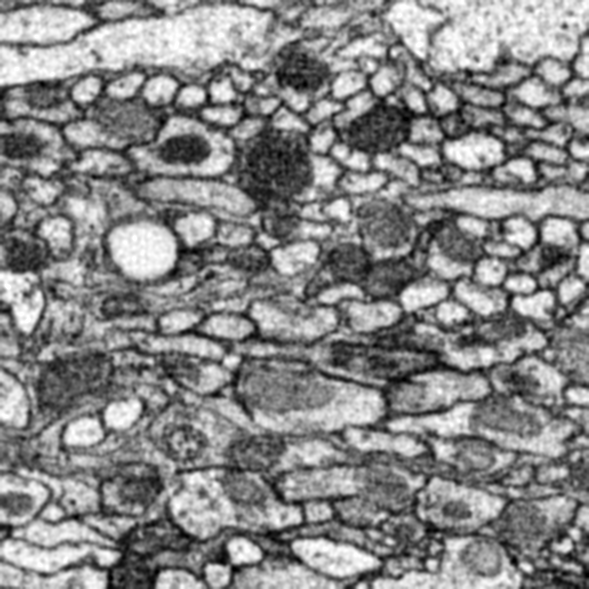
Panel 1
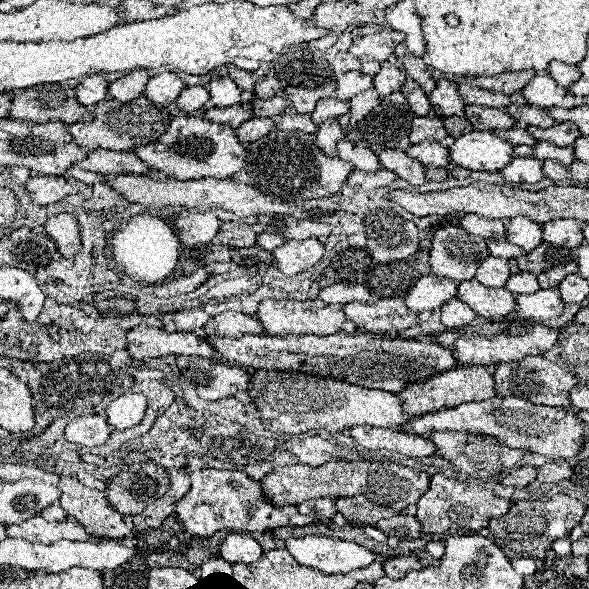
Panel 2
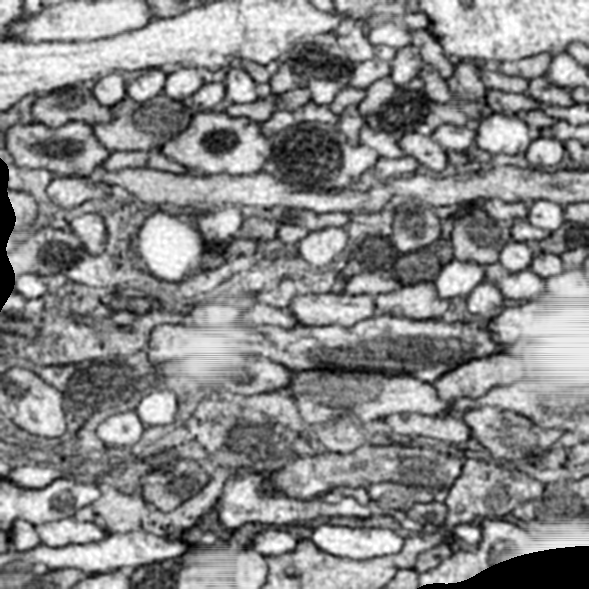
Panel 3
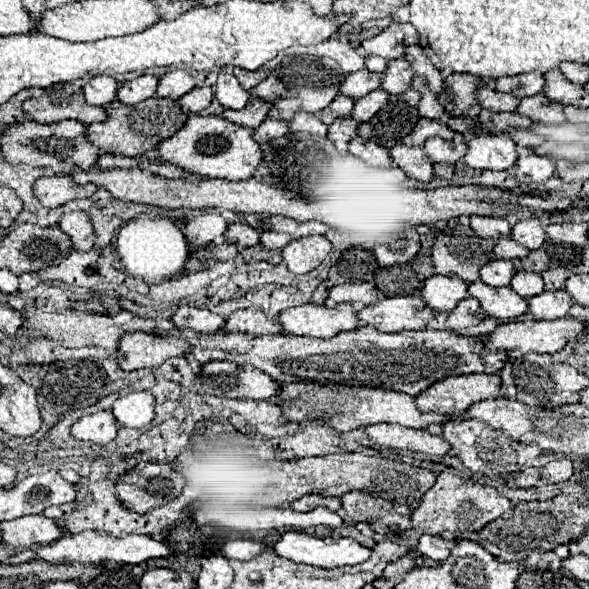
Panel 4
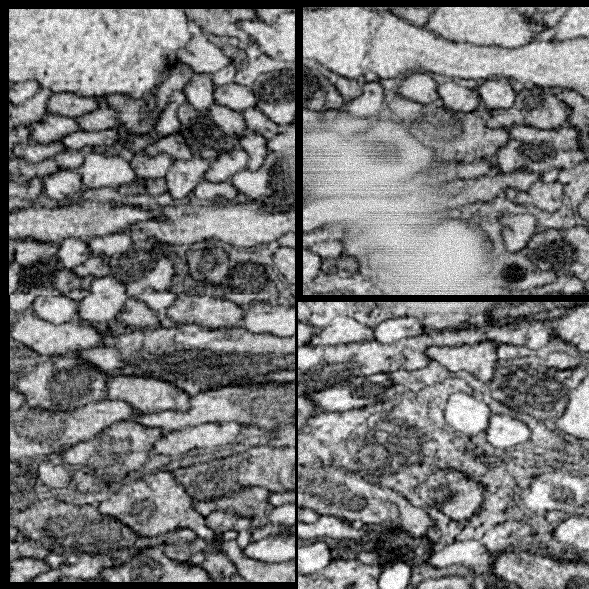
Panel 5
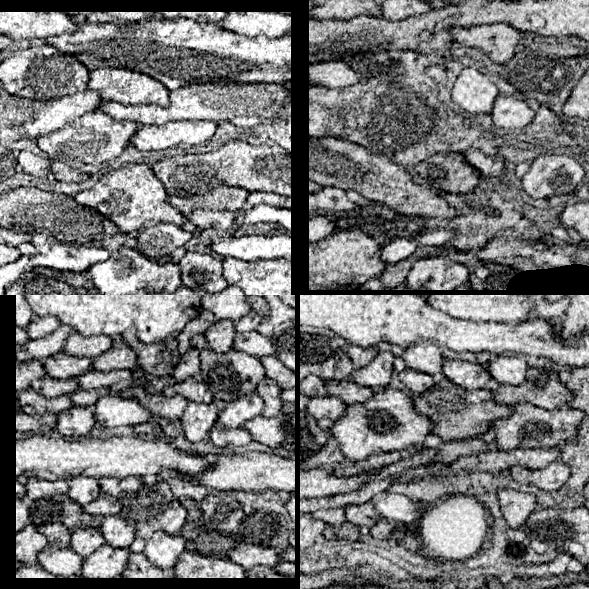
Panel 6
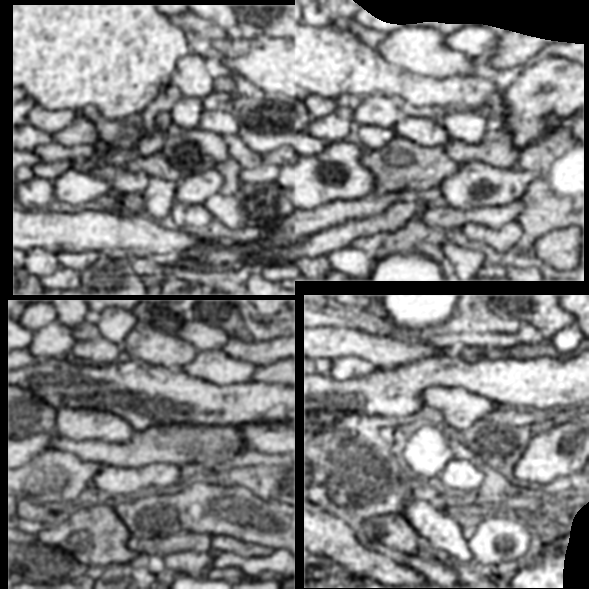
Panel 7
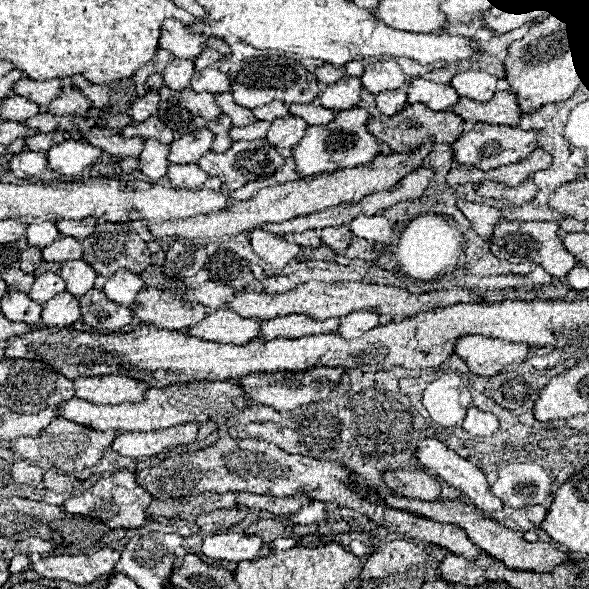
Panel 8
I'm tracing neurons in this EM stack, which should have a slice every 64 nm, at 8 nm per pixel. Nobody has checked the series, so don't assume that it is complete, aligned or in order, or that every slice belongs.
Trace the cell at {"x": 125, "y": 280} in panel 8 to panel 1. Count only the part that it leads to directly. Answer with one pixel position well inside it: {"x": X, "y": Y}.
{"x": 427, "y": 291}

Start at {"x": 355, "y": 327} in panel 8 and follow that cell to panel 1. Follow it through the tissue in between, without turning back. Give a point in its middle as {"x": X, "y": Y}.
{"x": 178, "y": 321}

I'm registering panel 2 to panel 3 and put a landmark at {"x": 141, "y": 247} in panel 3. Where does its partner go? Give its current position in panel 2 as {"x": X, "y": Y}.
{"x": 121, "y": 248}

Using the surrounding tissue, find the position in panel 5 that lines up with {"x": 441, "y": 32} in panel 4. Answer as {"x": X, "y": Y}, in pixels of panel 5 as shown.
{"x": 158, "y": 49}

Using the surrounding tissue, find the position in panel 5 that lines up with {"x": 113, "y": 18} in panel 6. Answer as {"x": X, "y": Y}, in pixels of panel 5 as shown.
{"x": 123, "y": 326}

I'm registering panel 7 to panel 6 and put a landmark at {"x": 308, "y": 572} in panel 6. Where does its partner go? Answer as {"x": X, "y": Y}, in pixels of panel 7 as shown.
{"x": 273, "y": 342}

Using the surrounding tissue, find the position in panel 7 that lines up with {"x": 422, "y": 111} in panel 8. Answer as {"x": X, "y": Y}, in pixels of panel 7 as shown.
{"x": 407, "y": 148}

